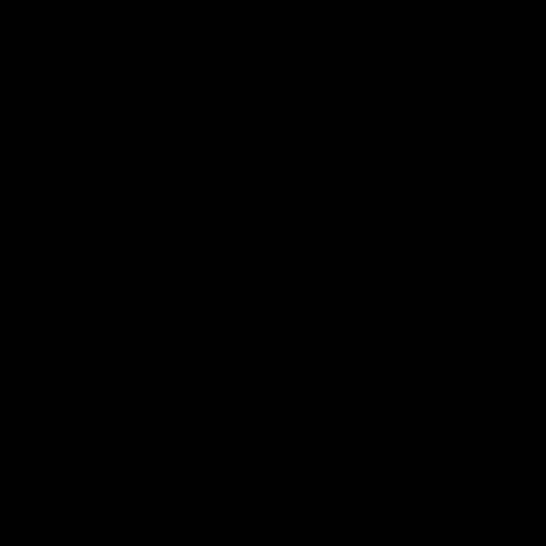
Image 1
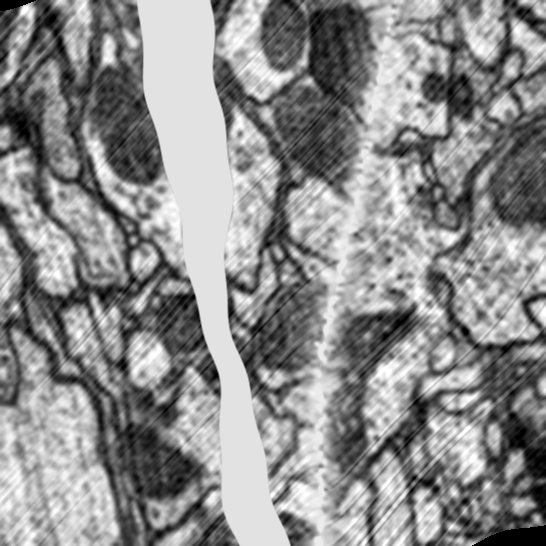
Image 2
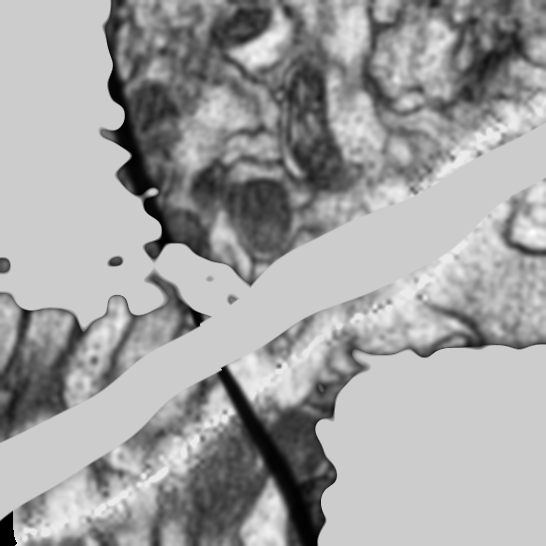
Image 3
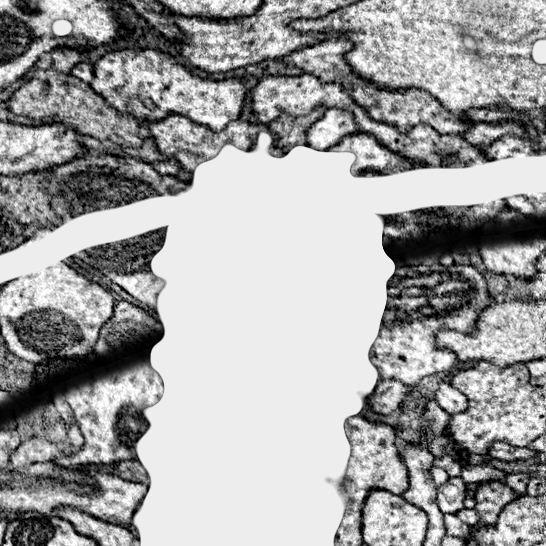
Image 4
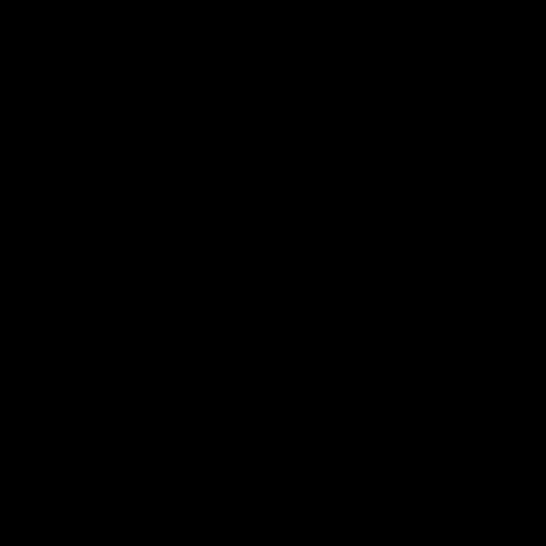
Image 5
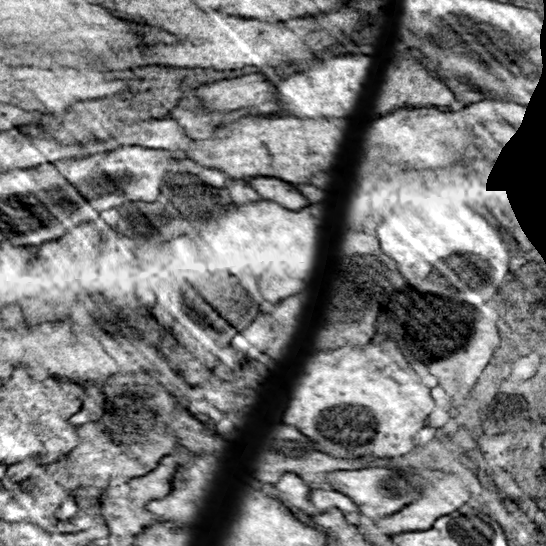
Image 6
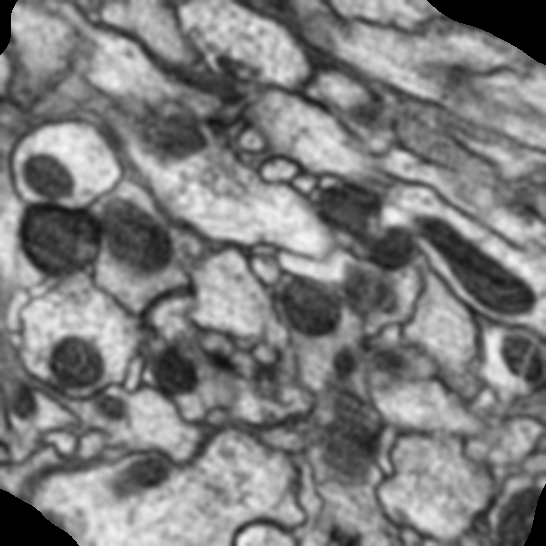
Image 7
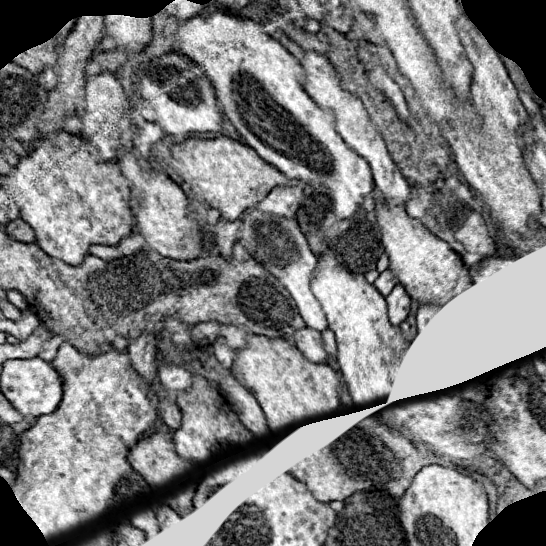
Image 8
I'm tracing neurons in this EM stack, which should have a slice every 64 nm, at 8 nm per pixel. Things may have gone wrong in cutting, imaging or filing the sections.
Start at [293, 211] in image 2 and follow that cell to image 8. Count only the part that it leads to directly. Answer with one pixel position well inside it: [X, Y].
[285, 386]

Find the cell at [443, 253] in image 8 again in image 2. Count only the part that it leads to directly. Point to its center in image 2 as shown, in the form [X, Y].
[103, 242]

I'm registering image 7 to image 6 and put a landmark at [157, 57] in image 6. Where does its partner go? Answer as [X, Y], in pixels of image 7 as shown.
[431, 92]

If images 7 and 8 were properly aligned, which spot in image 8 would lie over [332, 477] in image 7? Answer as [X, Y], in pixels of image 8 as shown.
[99, 309]

